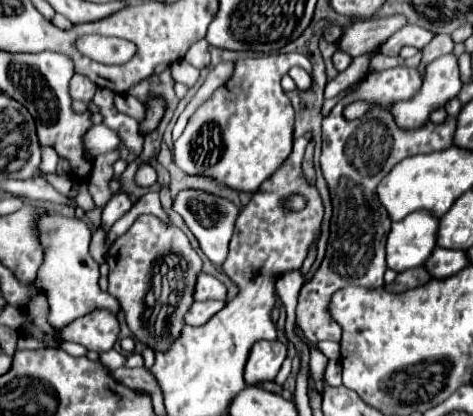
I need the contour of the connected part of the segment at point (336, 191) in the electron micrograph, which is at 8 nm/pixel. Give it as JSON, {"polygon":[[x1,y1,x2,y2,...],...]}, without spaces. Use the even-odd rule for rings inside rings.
{"polygon":[[391,68,391,70,383,70,383,72,369,72,365,76,365,80,359,84,359,88,349,94,347,98,343,98,325,118,323,118,323,154,321,154,321,168,323,168,323,176,327,180,329,192,331,192,331,200,333,200,333,218,331,218,331,236,327,242,327,254,319,266,319,272,315,272,315,276,301,288,299,292,299,304,297,304,297,324,303,328,305,338,311,344,317,344,321,340,341,340,341,328,335,324,335,320,331,320,331,316,327,314,327,304,329,298,335,290,345,288,345,286,361,286,367,290,377,290,383,286,383,274,387,270,385,266,385,240,387,234,391,230,391,220,385,212,385,208,381,208,381,202,377,200,377,184,381,182,381,178,403,158,407,156,415,156,415,154,429,154,429,152,437,152,437,150,447,150,453,144,453,130,455,130,455,118,453,120,445,120,443,124,433,124,433,122,425,122,421,128,417,130,403,130,391,116,389,108,395,102,405,102,411,100,417,92,421,90,421,76,415,68],[353,102,369,102,371,110,367,114,363,114,357,120,347,120,343,116,343,108,347,104]]}

